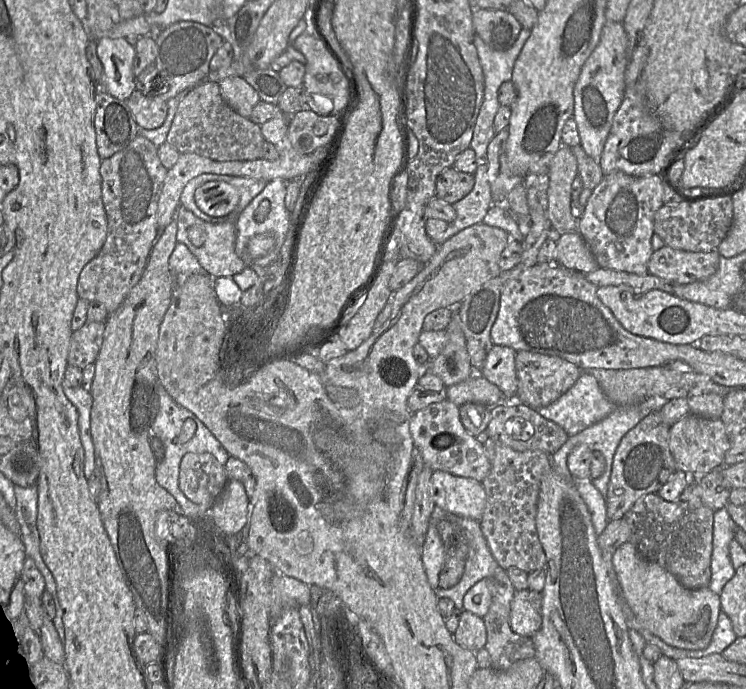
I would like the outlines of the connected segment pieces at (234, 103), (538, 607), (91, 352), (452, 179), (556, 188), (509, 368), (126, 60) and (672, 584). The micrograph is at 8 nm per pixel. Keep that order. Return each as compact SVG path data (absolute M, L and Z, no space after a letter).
M239 76L227 77L218 84L223 100L236 113L250 118L253 108L261 100L256 90Z
M516 591L511 602L510 626L521 636L532 637L542 625L542 592Z
M87 321L73 331L68 353L68 365L85 369L94 364L103 342L104 322Z
M450 167L437 177L436 197L450 204L455 204L472 191L474 184L474 174L461 172Z
M562 145L549 166L548 217L561 235L578 232L578 220L571 213L571 186L578 175L576 156Z
M494 345L481 368L481 374L498 386L507 397L517 395L518 379L515 356L516 351L512 348Z
M103 37L97 40L97 54L104 68L104 91L113 97L126 101L136 89L133 74L135 48L128 43L126 38Z
M631 541L616 549L612 564L620 586L620 600L628 605L648 631L679 649L703 650L709 646L722 610L719 594L710 587L685 588L658 563L644 558Z

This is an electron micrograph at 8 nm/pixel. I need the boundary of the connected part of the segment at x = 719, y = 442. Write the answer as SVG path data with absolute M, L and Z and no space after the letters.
M688 413L670 427L669 448L676 464L676 471L687 473L691 479L705 474L723 465L730 442L722 419L704 418Z

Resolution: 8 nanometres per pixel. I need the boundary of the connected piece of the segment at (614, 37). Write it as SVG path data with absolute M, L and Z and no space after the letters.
M607 21L602 28L599 43L584 63L574 87L573 118L580 136L579 145L596 161L601 157L614 115L624 98L627 63L628 39L623 23Z

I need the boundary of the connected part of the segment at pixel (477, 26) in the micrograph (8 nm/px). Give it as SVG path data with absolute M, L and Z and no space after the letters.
M475 8L472 20L475 33L497 51L509 50L522 30L516 18L506 11Z

